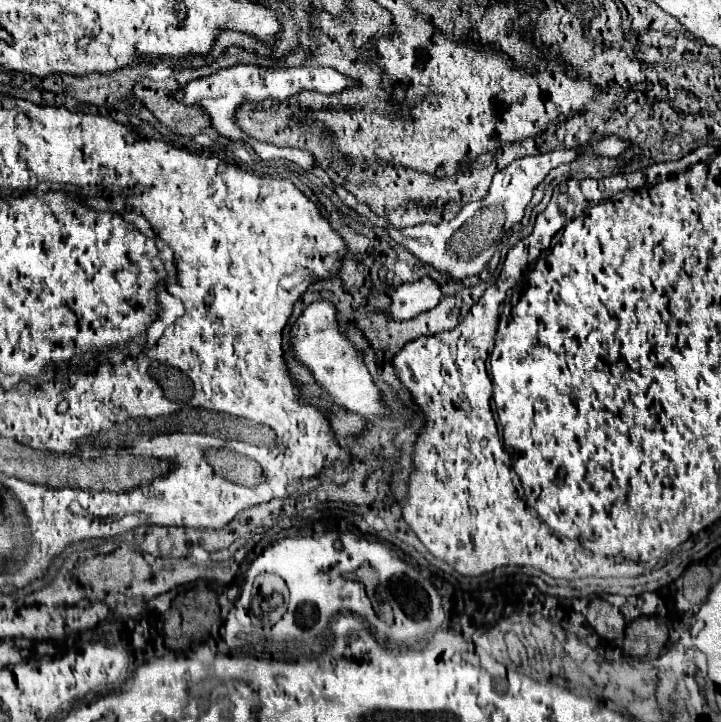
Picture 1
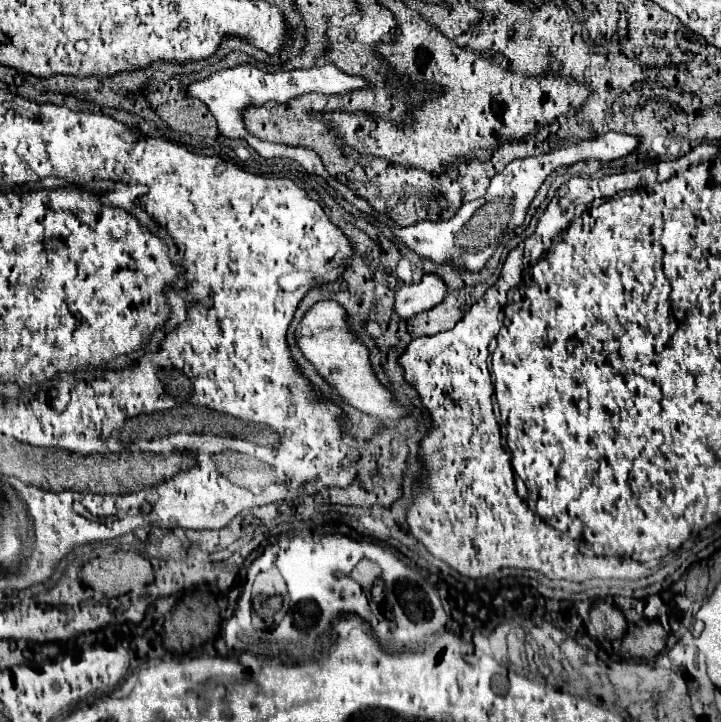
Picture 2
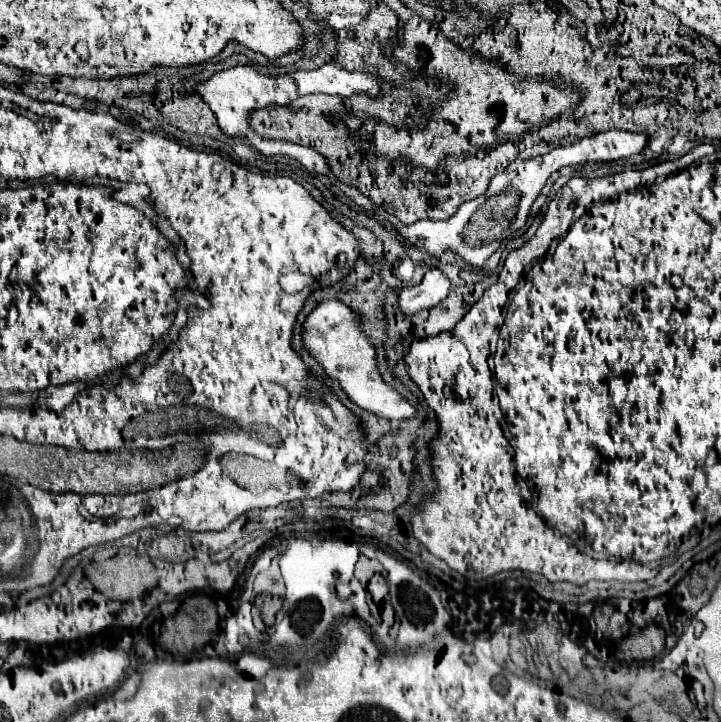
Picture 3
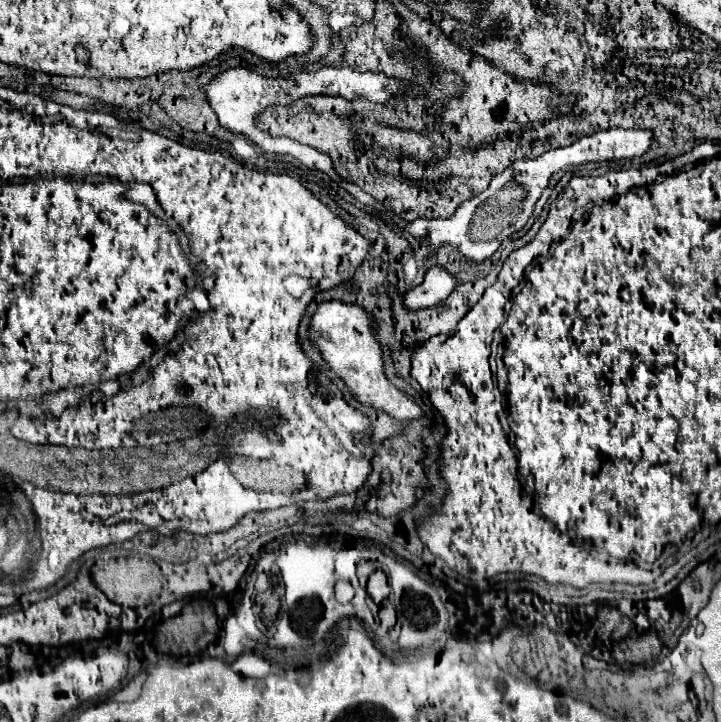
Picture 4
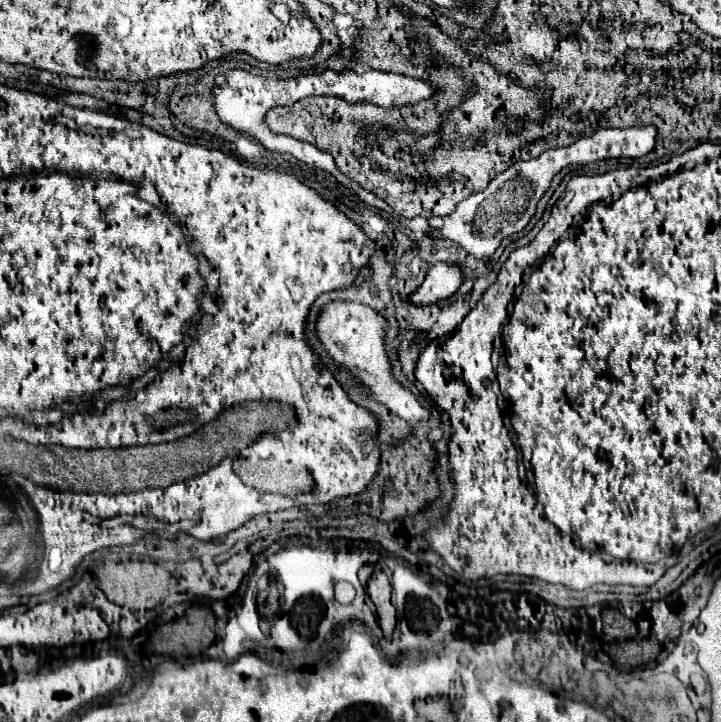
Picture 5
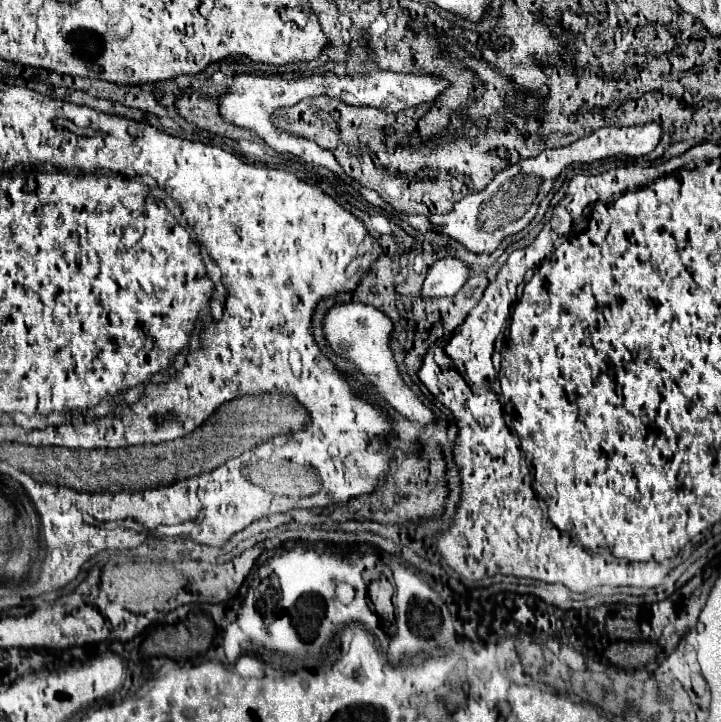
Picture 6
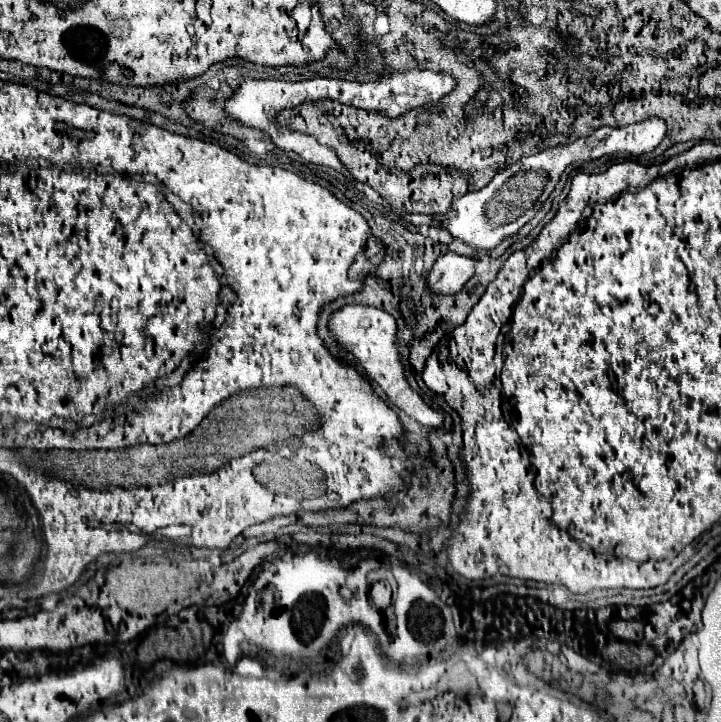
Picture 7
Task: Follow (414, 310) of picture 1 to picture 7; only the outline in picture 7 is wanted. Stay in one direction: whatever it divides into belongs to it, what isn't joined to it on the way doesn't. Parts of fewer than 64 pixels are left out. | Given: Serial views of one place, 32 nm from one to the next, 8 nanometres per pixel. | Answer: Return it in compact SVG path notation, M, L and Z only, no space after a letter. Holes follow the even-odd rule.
M446 252L436 260L428 276L428 288L432 288L432 292L456 294L468 282L468 278L474 276L476 266L478 266L476 258L466 258L456 252Z

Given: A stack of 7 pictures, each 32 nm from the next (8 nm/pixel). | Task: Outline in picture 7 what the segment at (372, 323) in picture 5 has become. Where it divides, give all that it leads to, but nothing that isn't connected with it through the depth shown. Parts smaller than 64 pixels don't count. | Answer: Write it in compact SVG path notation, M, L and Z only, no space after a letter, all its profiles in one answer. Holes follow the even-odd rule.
M344 306L342 310L334 312L330 318L330 330L338 338L338 342L356 358L358 364L366 370L368 378L374 380L386 394L386 398L404 410L408 416L424 424L426 428L440 428L444 424L444 414L428 406L422 396L410 388L406 382L404 374L404 364L400 358L400 348L398 348L398 326L392 314L374 308L374 306Z

